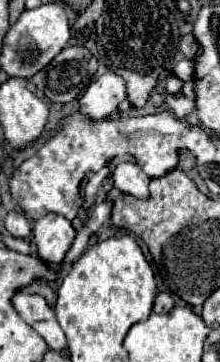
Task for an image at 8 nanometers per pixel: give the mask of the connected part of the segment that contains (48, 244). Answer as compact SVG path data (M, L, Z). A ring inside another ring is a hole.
M47 213L43 219L35 221L33 237L37 245L37 253L47 263L61 263L65 253L69 251L75 229L69 219L57 213Z

